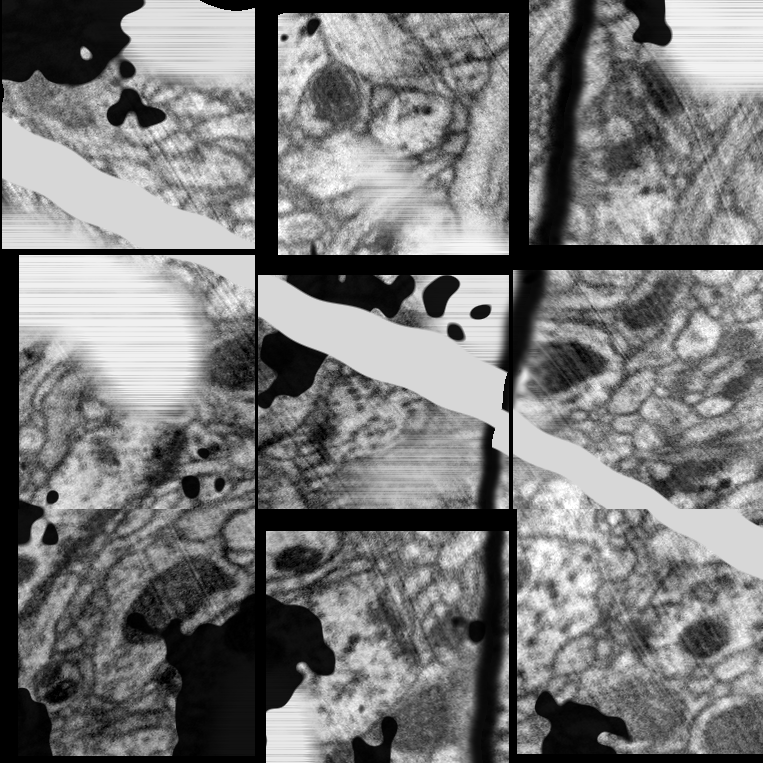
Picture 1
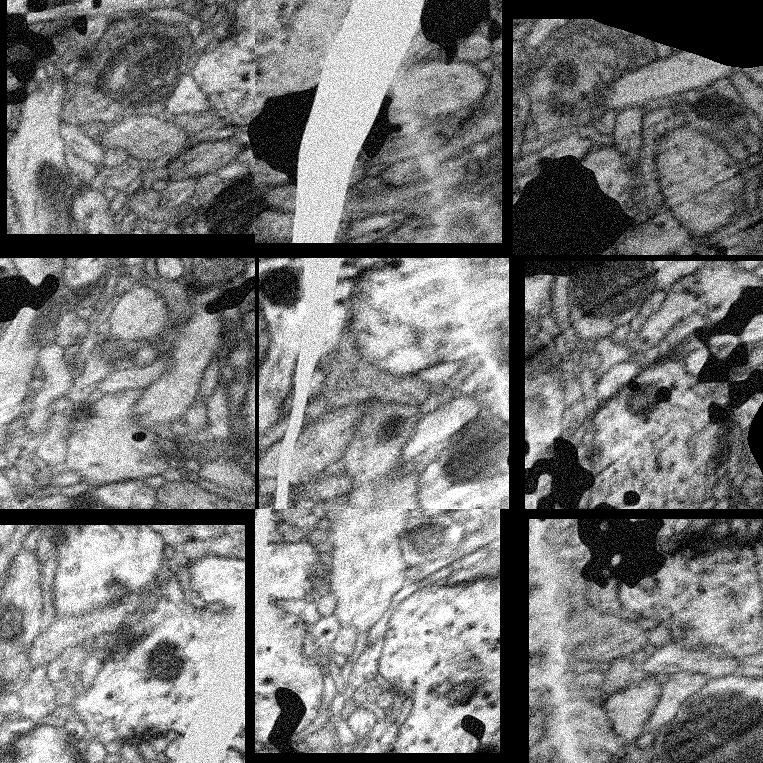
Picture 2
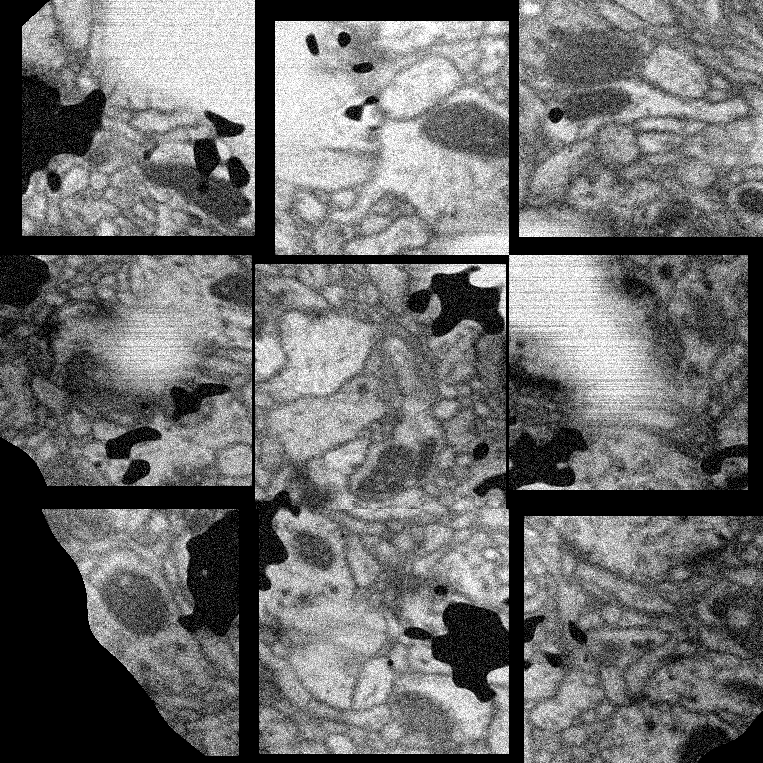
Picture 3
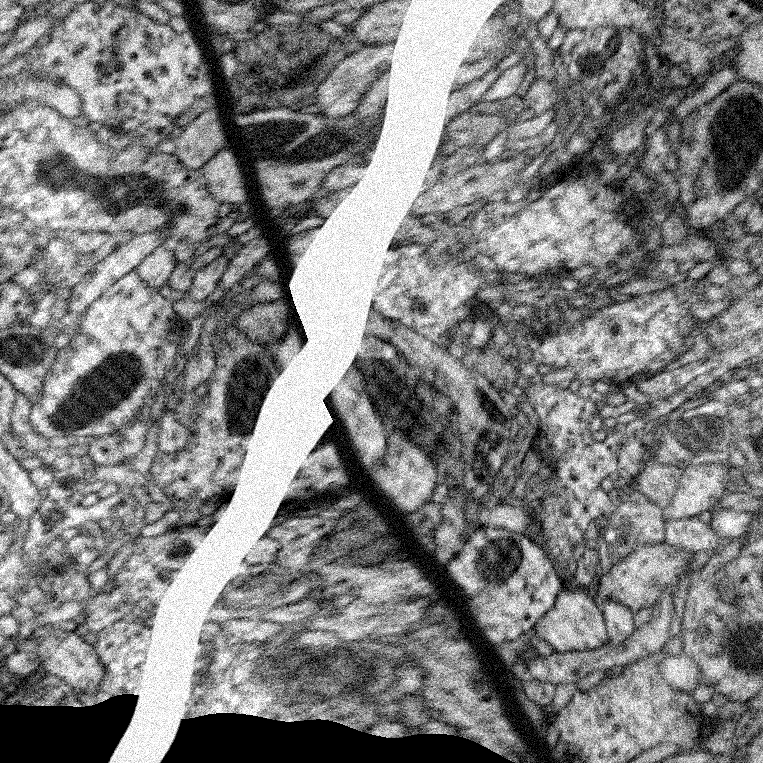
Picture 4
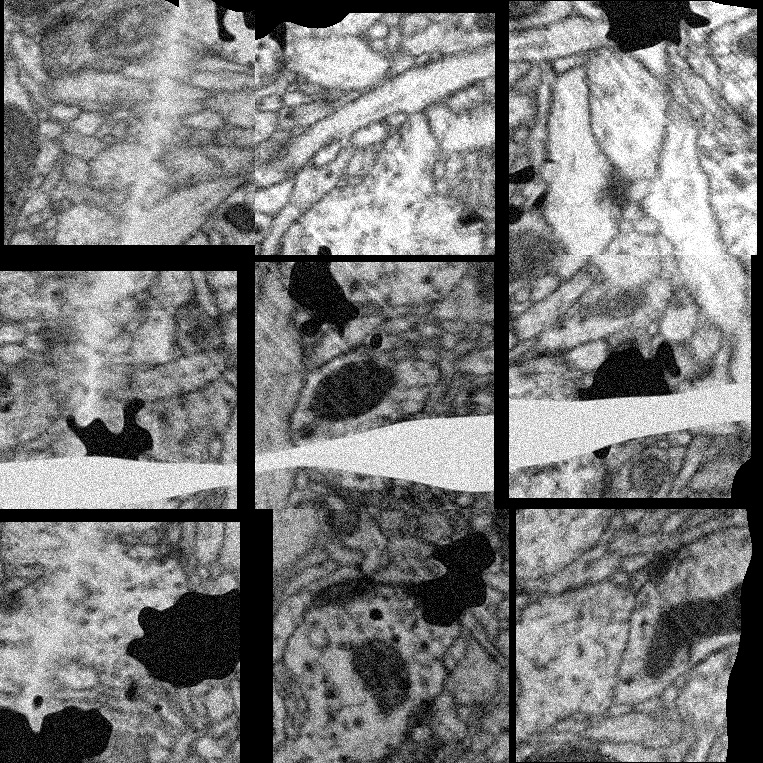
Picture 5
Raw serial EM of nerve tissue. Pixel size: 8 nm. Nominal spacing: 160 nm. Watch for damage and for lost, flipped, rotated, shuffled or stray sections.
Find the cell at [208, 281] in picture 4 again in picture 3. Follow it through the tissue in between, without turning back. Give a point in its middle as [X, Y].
[411, 232]

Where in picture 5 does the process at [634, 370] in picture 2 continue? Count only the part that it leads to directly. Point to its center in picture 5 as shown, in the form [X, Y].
[482, 362]

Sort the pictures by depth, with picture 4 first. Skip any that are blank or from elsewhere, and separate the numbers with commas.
4, 3, 2, 5, 1

